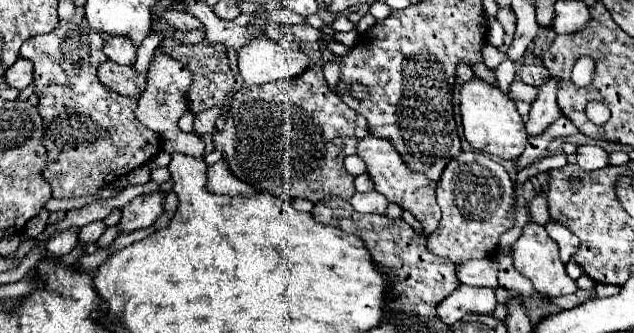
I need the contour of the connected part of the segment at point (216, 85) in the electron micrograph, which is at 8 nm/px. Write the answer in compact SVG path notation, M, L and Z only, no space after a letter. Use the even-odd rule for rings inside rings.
M171 37L165 39L159 49L163 49L165 55L171 55L173 59L179 59L181 63L185 63L185 67L191 69L193 75L193 83L189 87L189 109L197 114L211 107L223 107L229 93L235 87L235 75L229 67L229 59L227 59L227 45L223 43L211 43L207 39L195 43L195 45L185 45L179 39Z

